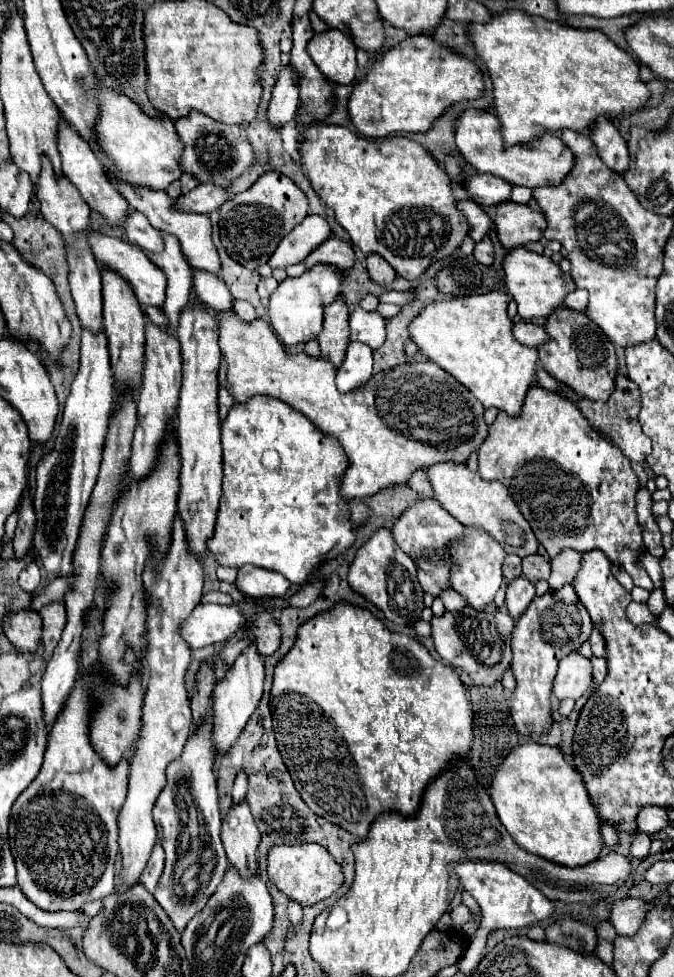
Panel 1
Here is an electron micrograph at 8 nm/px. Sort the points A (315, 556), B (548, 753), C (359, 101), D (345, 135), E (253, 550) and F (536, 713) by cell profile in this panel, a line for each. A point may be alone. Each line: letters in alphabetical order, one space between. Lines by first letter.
A E
B
C
D
F

